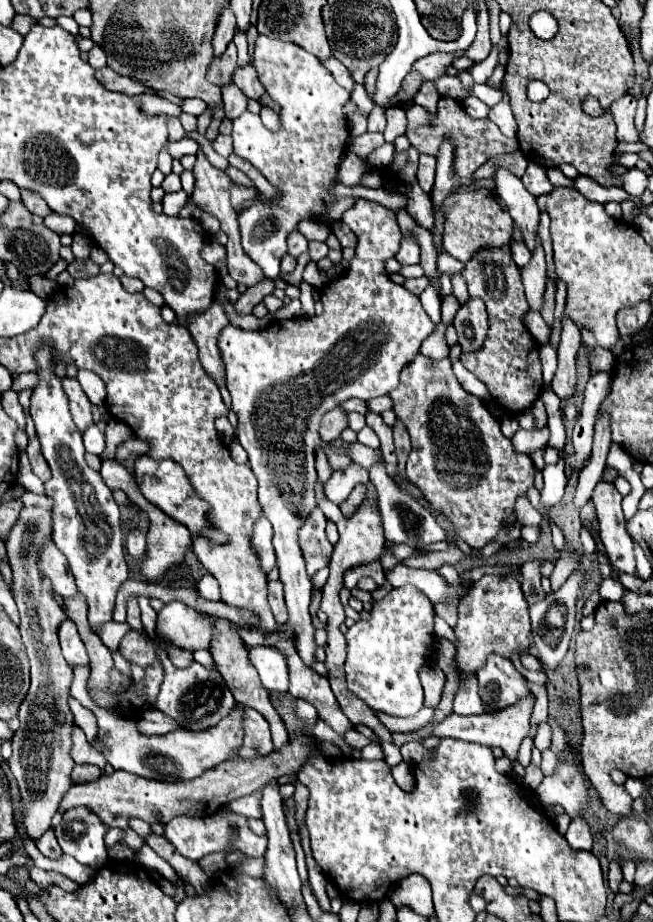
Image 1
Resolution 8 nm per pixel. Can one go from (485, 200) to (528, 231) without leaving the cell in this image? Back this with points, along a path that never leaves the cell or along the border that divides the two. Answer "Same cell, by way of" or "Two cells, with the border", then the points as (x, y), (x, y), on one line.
Two cells, with the border (495, 190), (500, 199), (506, 204), (514, 223)

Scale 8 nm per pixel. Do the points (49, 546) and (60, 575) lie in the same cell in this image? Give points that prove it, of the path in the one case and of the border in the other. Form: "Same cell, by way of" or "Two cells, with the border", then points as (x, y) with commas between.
Same cell, by way of (56, 561)

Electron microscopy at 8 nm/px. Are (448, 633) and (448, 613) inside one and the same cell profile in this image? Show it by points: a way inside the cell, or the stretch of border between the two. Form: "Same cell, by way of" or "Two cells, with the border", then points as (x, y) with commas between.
Two cells, with the border (435, 614), (444, 619), (444, 621), (446, 621), (446, 623), (448, 623), (450, 627), (454, 628)

